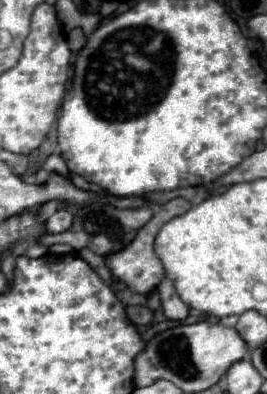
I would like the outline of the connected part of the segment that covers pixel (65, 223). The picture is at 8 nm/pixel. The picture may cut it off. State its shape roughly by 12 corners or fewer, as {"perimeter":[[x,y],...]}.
{"perimeter":[[56,210],[46,220],[50,234],[60,234],[72,228],[73,215]]}

